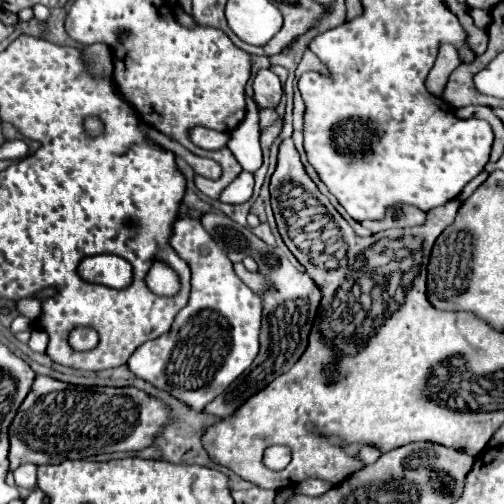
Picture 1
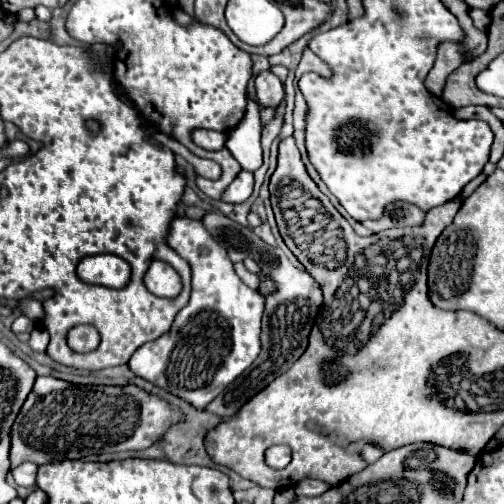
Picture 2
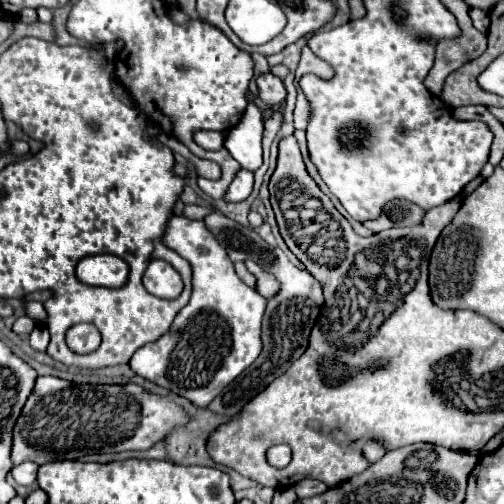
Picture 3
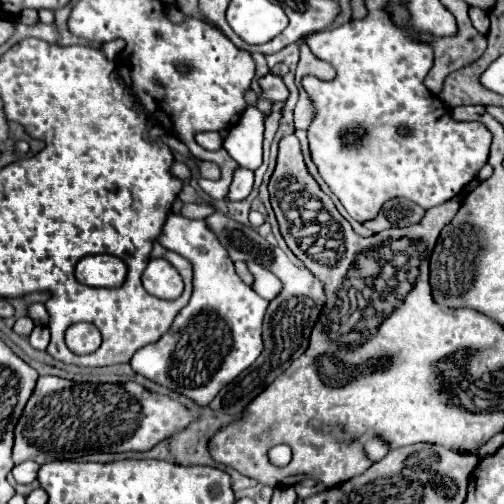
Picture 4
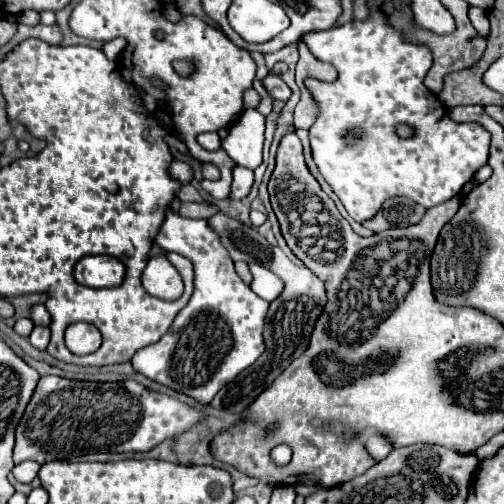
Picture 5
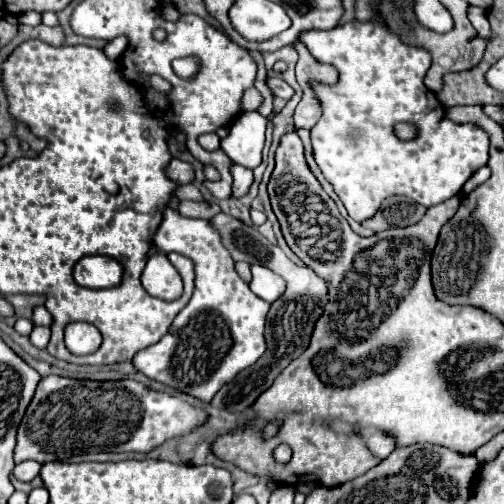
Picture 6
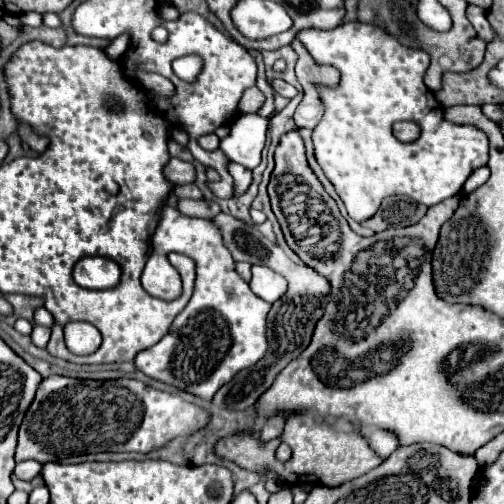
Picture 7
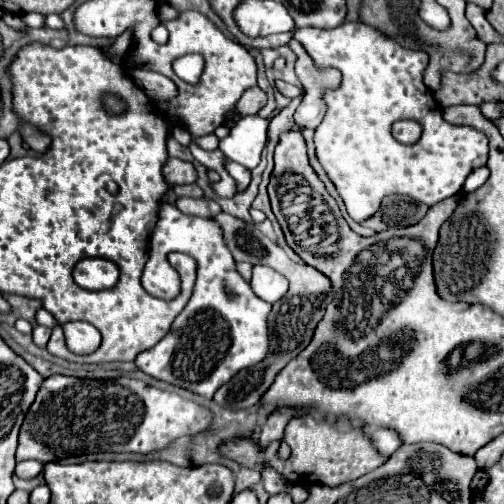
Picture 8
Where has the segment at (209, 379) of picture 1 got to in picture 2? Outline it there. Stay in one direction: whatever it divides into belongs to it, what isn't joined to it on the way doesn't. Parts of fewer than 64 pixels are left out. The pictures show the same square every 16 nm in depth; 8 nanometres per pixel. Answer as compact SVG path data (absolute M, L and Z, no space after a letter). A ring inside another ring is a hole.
M176 216L168 246L192 268L190 302L176 314L170 332L142 344L132 354L128 366L136 376L202 410L258 356L264 300L236 276L230 258L200 220Z

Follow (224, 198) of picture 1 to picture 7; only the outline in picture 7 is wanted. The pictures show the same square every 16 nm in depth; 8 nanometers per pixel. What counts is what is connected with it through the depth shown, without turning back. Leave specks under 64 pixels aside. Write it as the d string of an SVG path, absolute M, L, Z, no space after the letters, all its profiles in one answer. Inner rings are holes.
M232 162L230 164L230 174L234 178L234 188L236 188L234 196L242 196L250 188L250 184L252 184L252 172L248 168L238 166L236 162Z

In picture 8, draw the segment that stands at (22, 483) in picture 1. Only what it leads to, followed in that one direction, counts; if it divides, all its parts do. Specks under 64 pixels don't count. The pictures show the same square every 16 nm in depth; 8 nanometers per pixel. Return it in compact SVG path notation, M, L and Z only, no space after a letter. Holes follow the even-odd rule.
M26 460L26 462L18 462L15 467L14 473L24 479L30 480L34 476L38 476L42 472L42 464L38 464L36 460Z

